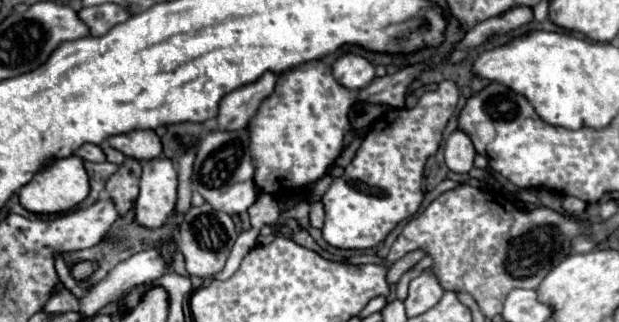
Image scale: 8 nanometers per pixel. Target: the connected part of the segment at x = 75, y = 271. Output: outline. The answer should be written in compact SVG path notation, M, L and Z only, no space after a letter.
M80 261L80 263L70 267L70 275L72 275L72 279L82 283L82 281L88 281L96 273L96 269L98 269L98 263L94 263L94 261Z

